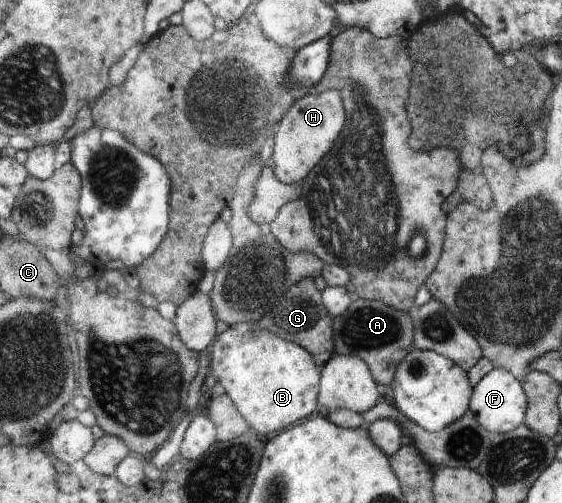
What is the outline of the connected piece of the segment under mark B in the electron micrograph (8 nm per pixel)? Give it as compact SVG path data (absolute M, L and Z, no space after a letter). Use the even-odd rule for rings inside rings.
M225 326L216 335L209 349L209 357L209 372L223 385L225 392L231 396L231 400L237 405L245 420L261 434L287 428L297 420L309 416L317 408L317 390L321 390L319 368L311 352L295 341L251 326L249 330L243 327Z

